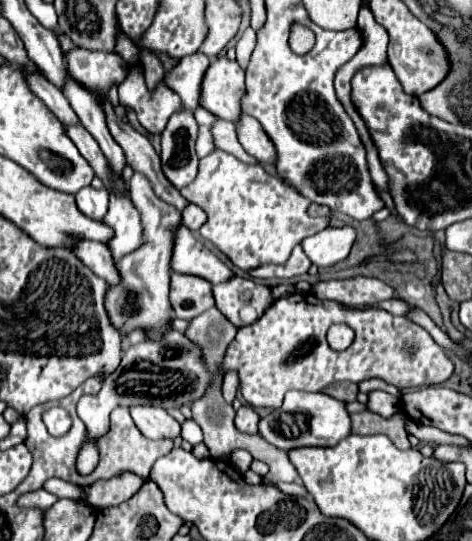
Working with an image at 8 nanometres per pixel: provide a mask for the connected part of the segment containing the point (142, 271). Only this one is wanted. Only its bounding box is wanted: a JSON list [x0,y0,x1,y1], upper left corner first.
[106,172,182,340]

